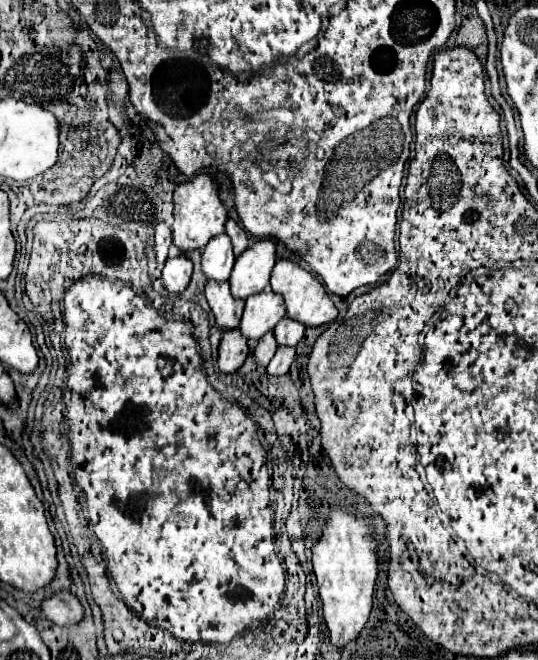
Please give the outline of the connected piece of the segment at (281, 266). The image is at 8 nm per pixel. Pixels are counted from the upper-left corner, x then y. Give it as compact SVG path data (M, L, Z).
M290 259L276 261L272 277L270 277L270 287L284 297L288 317L294 321L300 321L308 327L316 327L316 325L330 325L338 317L338 309L334 307L330 295L326 293L326 289L318 281L318 277L312 271L300 267L298 263L294 263Z

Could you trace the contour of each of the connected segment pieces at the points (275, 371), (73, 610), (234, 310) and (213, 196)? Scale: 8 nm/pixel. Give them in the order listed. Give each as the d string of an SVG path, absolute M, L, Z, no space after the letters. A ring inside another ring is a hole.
M278 347L276 349L276 355L272 357L272 361L268 363L268 373L270 375L286 375L288 373L288 369L290 369L290 365L292 365L292 361L294 361L294 347Z
M62 589L62 591L54 593L52 597L44 599L40 603L40 609L46 615L46 619L50 619L52 623L62 625L62 627L76 625L84 615L84 609L82 609L80 601L76 599L76 595L72 595L66 589Z
M206 281L206 299L220 329L234 329L240 323L244 301L232 297L228 281Z
M200 173L192 181L180 183L174 189L172 239L178 249L182 249L182 251L204 249L212 237L216 237L224 231L224 223L226 223L228 215L226 215L226 207L224 207L218 193L220 193L220 185L208 173Z

